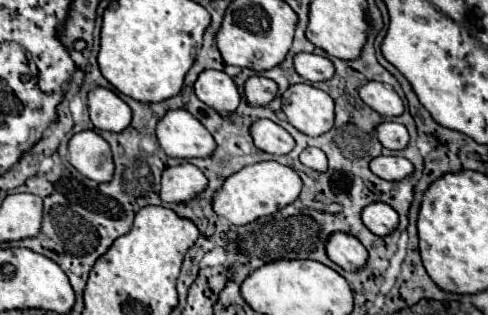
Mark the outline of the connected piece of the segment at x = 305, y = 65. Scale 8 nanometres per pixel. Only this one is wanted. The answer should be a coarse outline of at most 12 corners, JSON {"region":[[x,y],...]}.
{"region":[[295,54],[295,70],[309,82],[335,74],[329,58]]}

